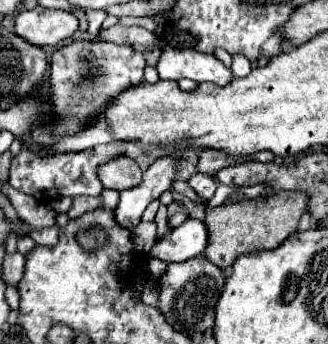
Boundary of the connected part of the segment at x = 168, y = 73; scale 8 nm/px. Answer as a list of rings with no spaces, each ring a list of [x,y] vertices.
[[[165,47],[161,61],[157,63],[157,71],[161,79],[171,81],[193,79],[195,83],[211,81],[215,85],[227,85],[233,79],[231,69],[227,69],[215,55],[199,53],[193,47]]]

